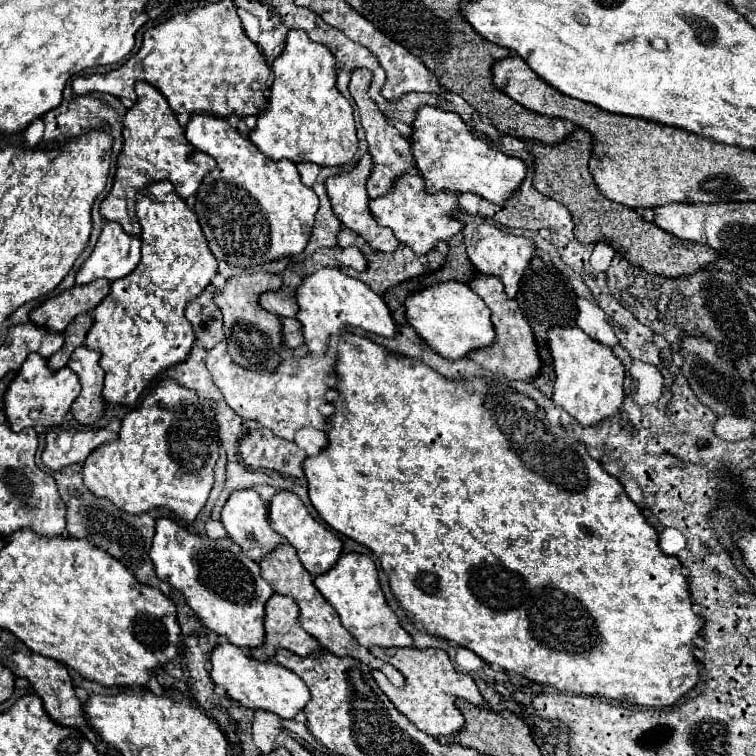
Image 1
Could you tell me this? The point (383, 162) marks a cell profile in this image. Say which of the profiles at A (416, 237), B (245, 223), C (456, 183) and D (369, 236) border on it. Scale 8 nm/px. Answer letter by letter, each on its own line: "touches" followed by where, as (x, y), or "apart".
A: touches (394, 182)
B: apart
C: touches (413, 158)
D: touches (368, 175)

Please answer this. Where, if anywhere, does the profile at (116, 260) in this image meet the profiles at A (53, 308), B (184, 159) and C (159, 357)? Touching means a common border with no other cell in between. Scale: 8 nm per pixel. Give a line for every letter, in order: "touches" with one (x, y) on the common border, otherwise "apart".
A: touches (94, 279)
B: touches (122, 227)
C: touches (138, 262)

